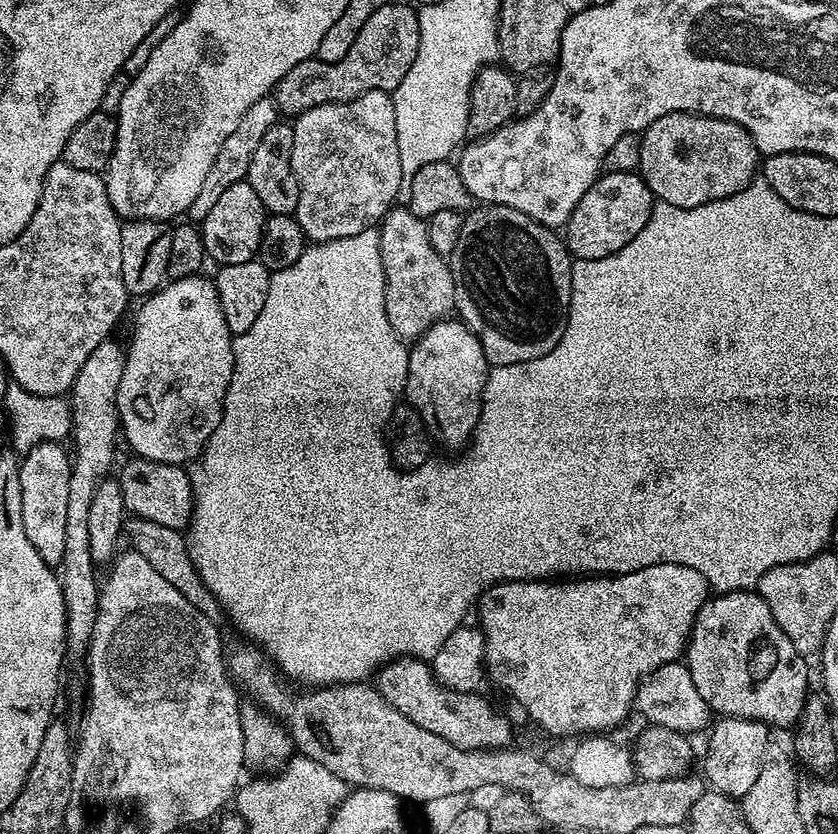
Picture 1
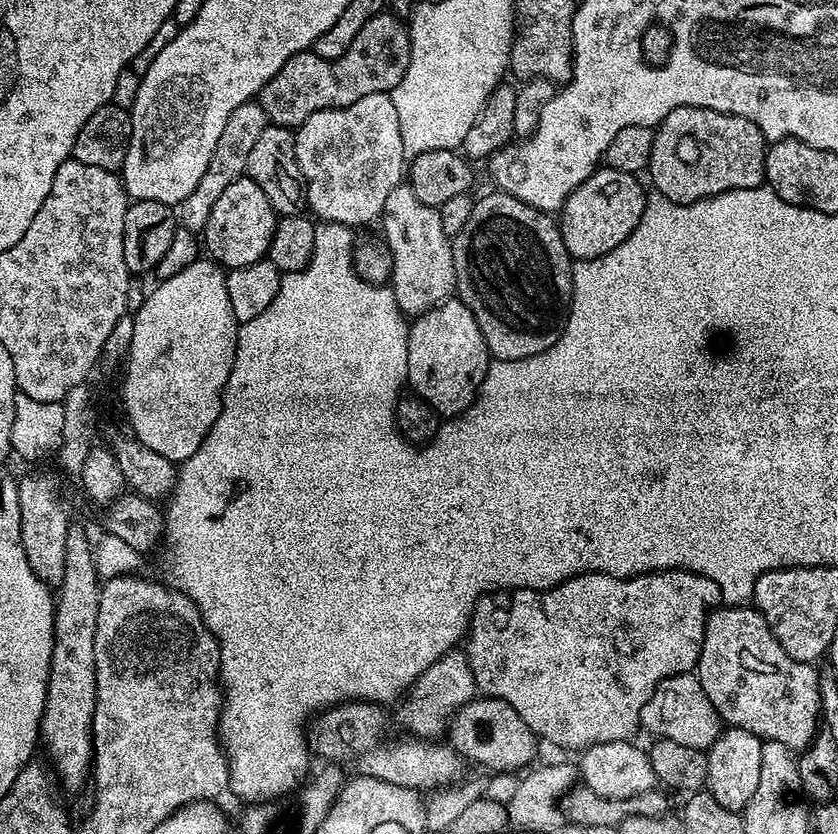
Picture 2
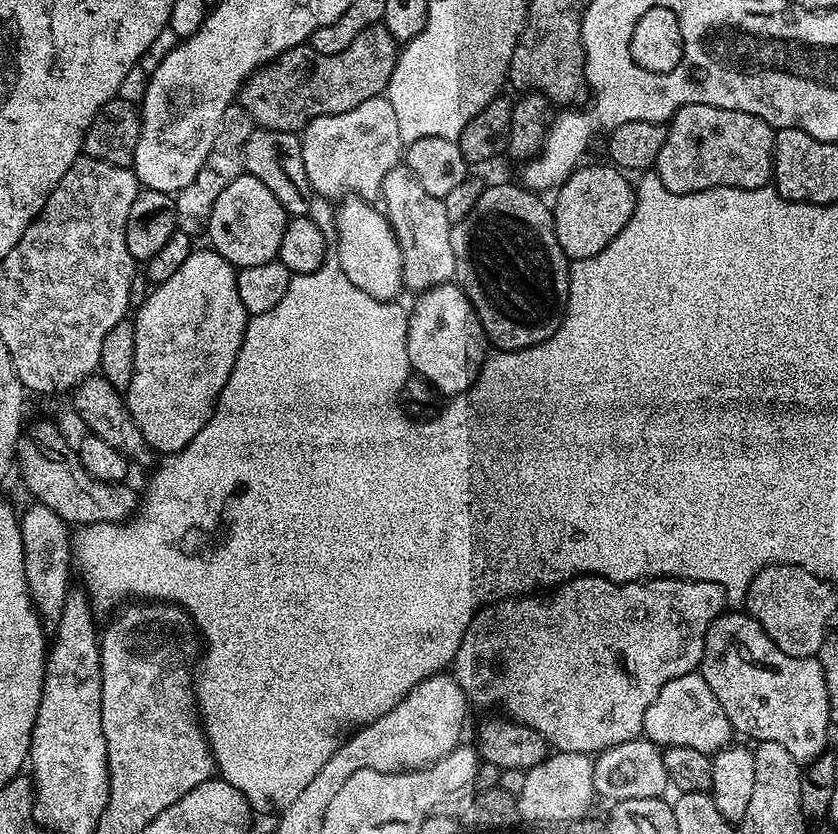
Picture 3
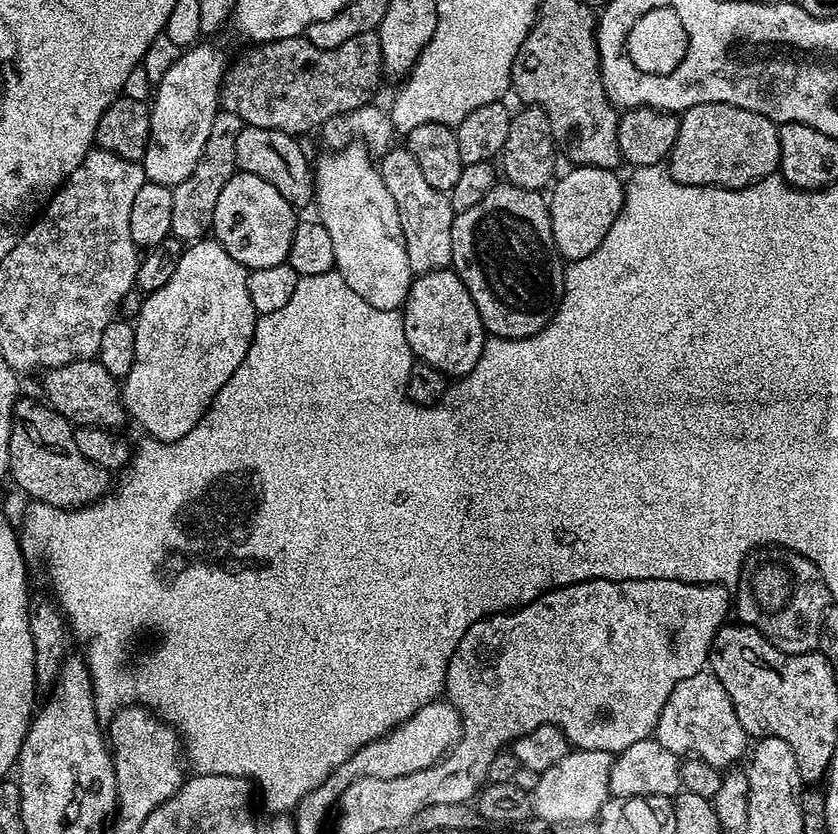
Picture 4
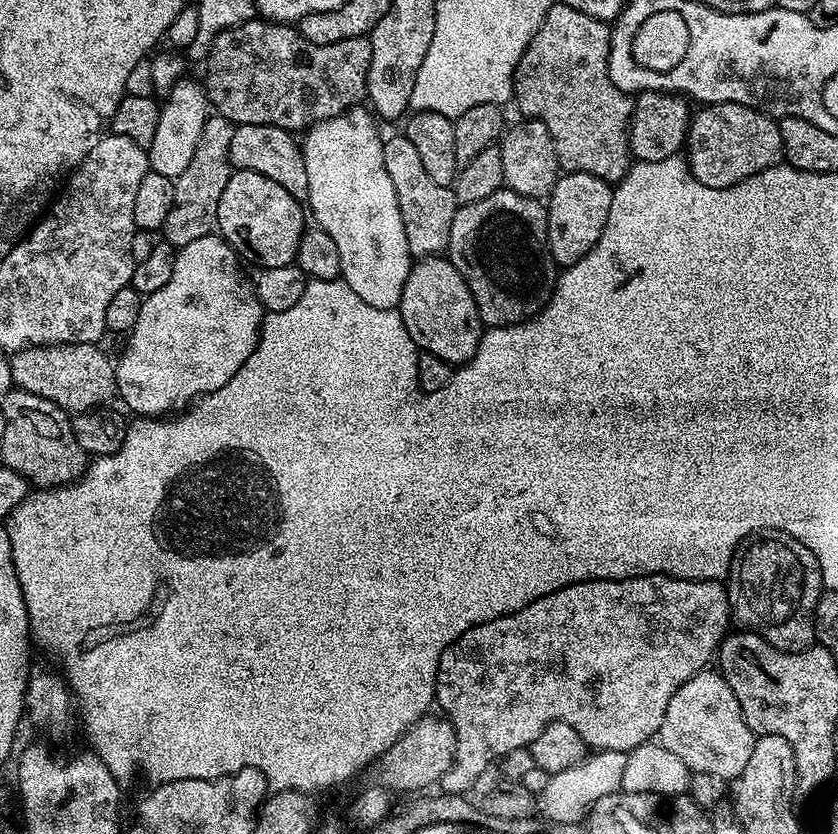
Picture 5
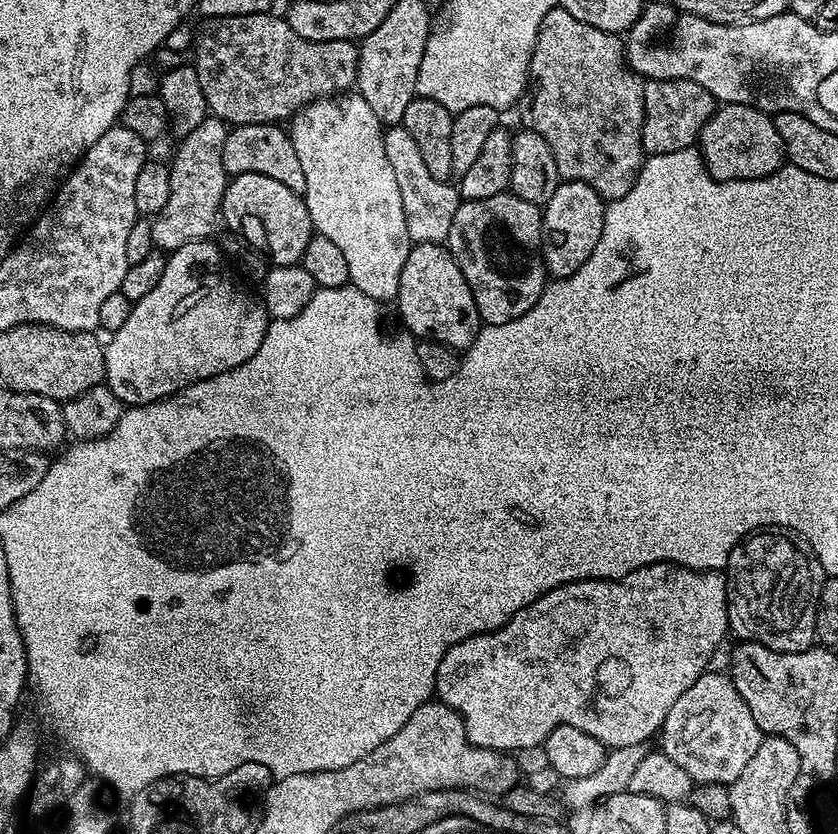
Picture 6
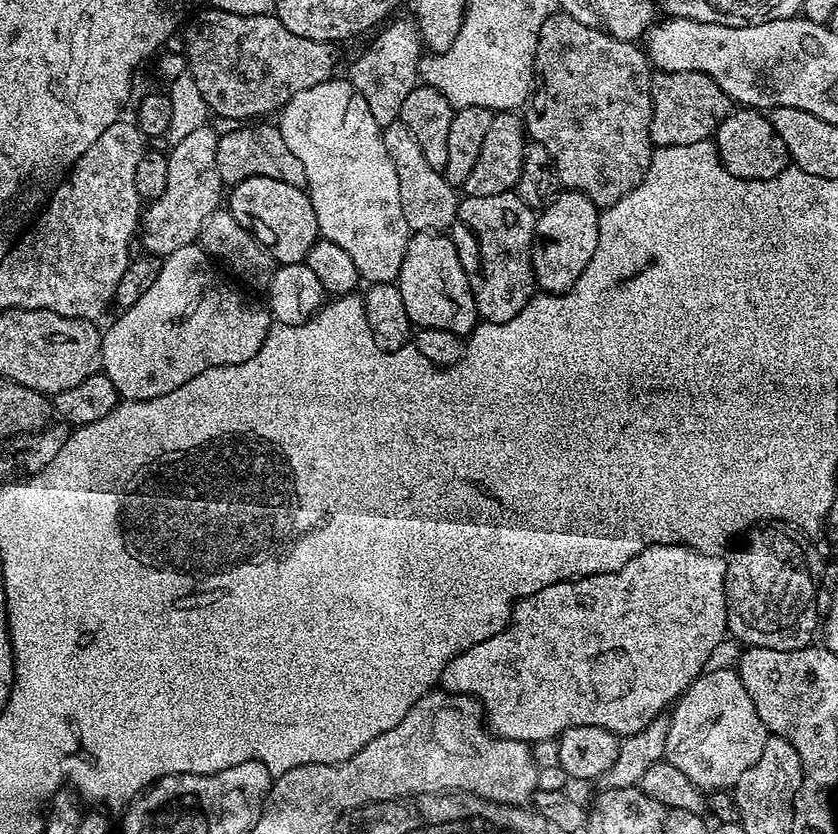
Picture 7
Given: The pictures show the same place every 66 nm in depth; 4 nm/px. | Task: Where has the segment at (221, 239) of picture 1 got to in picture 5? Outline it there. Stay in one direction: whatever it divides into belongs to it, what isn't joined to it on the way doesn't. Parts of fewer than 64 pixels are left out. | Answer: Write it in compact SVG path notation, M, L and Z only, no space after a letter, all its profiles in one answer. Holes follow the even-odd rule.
M236 170L226 182L226 190L222 190L222 198L218 198L216 228L222 239L245 261L253 260L254 263L260 264L256 266L261 269L277 268L295 261L298 242L306 227L304 214L306 218L305 205L296 200L294 194L289 194L285 188L278 186L278 182L270 182L270 178L262 174L254 174L250 170Z

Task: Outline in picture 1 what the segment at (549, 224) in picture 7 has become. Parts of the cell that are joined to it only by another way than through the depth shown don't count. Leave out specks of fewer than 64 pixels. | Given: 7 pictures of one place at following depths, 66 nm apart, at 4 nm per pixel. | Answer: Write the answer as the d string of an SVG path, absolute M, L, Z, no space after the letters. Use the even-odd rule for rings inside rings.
M631 172L601 175L592 183L590 190L582 194L582 202L574 206L574 214L570 214L566 225L568 251L577 260L593 260L622 250L622 246L626 246L626 242L646 226L653 203L652 192L639 175Z

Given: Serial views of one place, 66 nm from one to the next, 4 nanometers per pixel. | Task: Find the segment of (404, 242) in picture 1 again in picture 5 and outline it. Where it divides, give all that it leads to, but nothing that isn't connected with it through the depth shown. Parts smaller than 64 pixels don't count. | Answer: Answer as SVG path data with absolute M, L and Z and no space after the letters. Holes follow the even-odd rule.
M388 136L383 143L383 161L397 194L398 208L401 210L411 255L423 258L443 253L450 238L450 222L454 222L454 214L458 207L455 191L446 186L438 186L438 182L430 179L430 174L426 174L426 169L422 166L422 157L408 136Z

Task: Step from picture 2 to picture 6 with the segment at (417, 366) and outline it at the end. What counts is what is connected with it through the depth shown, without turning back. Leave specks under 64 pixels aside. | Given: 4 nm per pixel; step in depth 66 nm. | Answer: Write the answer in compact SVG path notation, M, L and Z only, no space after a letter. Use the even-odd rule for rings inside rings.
M444 244L411 245L394 304L400 307L401 322L416 335L417 341L433 340L447 348L466 350L482 327L474 294Z

